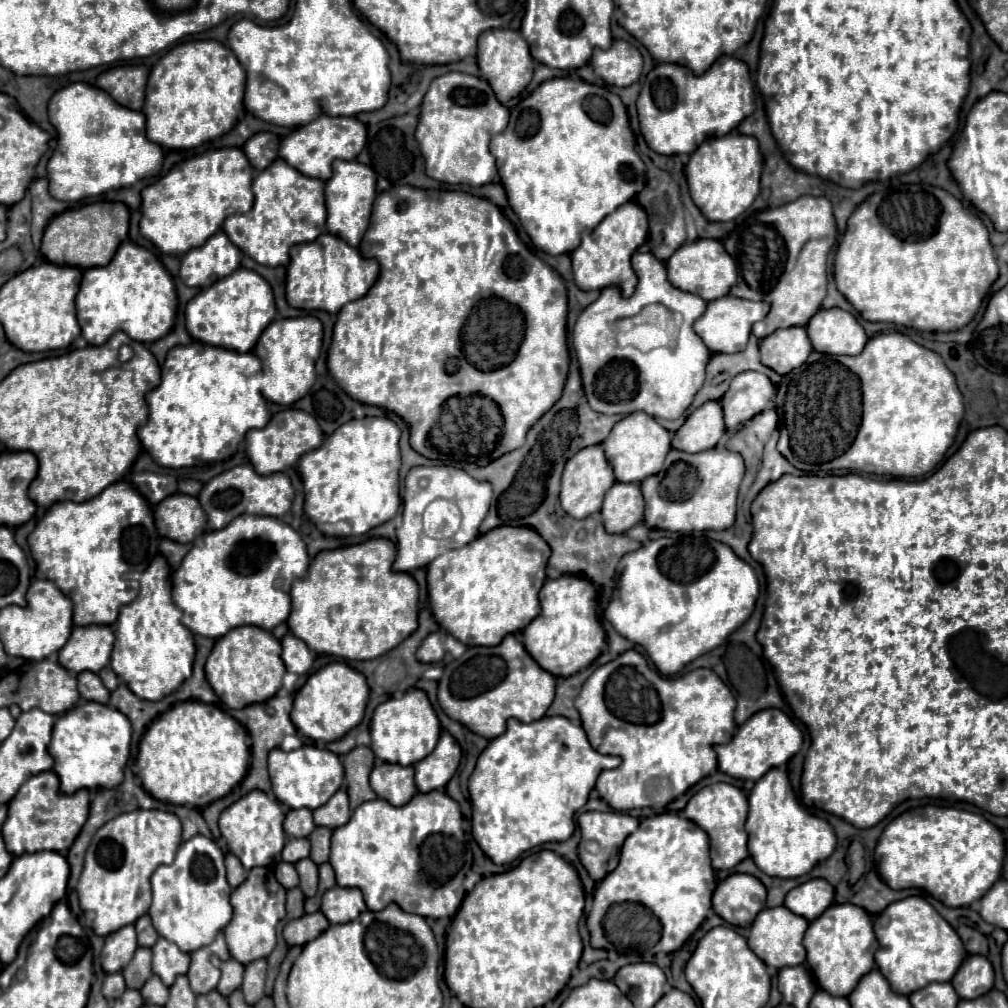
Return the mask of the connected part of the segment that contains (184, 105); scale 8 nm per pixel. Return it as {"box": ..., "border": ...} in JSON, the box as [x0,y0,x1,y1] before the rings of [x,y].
{"box":[143,41,245,149],"border":[[[185,41],[169,49],[153,67],[147,81],[143,113],[147,119],[147,137],[165,149],[193,149],[201,143],[225,135],[243,117],[245,69],[233,51],[219,41]]]}

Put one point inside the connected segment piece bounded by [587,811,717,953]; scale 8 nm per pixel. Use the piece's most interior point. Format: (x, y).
(666, 863)

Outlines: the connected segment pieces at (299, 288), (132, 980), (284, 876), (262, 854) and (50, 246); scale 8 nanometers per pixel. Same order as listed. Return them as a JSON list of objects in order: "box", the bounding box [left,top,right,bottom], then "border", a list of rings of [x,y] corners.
[{"box":[286,233,379,313],"border":[[[331,233],[319,235],[309,245],[291,247],[291,263],[287,265],[286,298],[297,309],[321,309],[339,313],[339,309],[367,295],[379,277],[379,263],[363,259],[355,247],[349,247]]]},{"box":[123,947,151,989],"border":[[[139,947],[131,959],[131,963],[123,969],[123,977],[129,989],[141,989],[143,983],[151,977],[151,951],[147,947]]]},{"box":[275,861,299,889],"border":[[[281,861],[277,865],[277,869],[275,869],[275,877],[285,889],[293,889],[293,887],[299,885],[299,875],[295,871],[295,865],[291,865],[291,863],[283,863]]]},{"box":[219,791,285,871],"border":[[[251,791],[223,811],[223,815],[219,817],[219,829],[221,829],[221,835],[225,837],[231,853],[249,871],[253,867],[267,867],[281,853],[281,849],[285,845],[283,819],[285,819],[285,815],[277,801],[273,801],[263,791]]]},{"box":[41,201,129,269],"border":[[[99,201],[83,205],[79,209],[69,209],[47,225],[47,231],[41,241],[41,253],[49,263],[69,265],[77,269],[103,267],[111,261],[117,247],[127,241],[129,231],[129,209],[123,203]]]}]

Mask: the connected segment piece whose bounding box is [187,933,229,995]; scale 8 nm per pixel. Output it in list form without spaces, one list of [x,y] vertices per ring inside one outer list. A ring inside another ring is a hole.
[[[219,933],[213,943],[209,943],[205,947],[201,947],[199,951],[191,953],[191,967],[187,971],[187,979],[191,983],[191,989],[197,995],[213,991],[217,987],[217,983],[219,983],[221,971],[211,961],[213,955],[219,961],[227,961],[229,959],[229,951],[227,951],[227,943],[225,943],[223,933]]]

